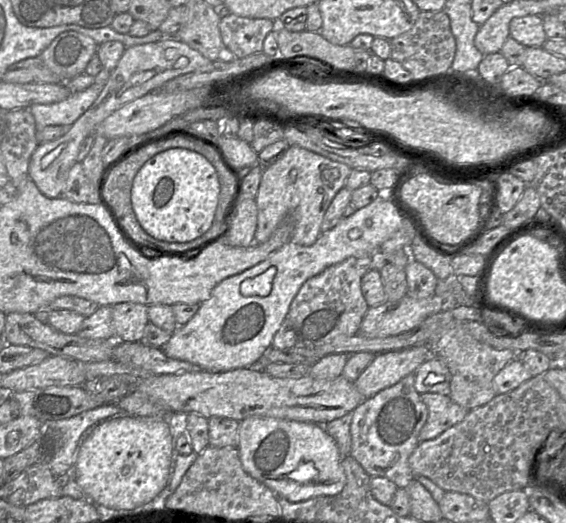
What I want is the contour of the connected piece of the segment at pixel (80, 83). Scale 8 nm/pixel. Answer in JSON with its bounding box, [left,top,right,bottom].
[29,74,104,131]

